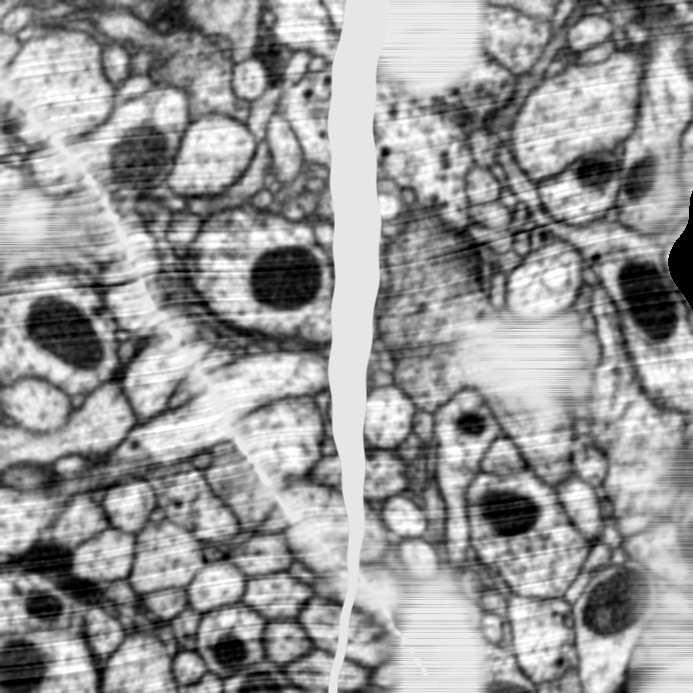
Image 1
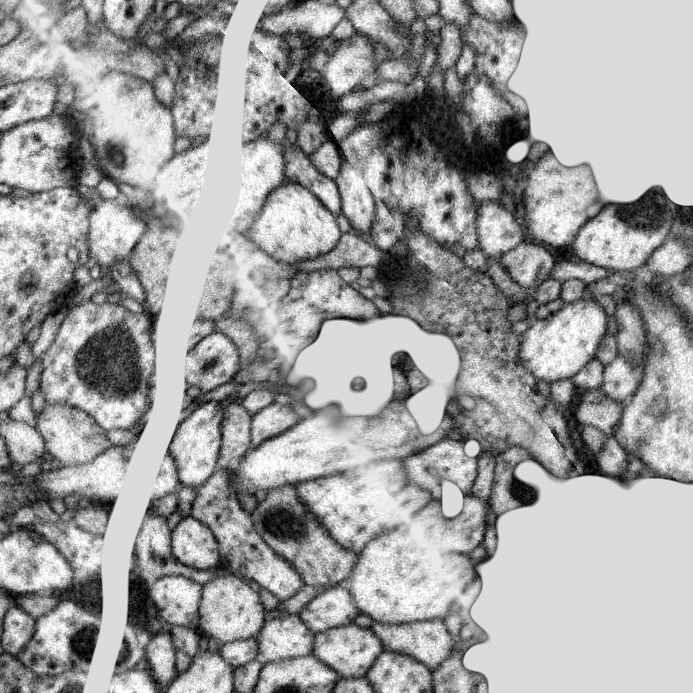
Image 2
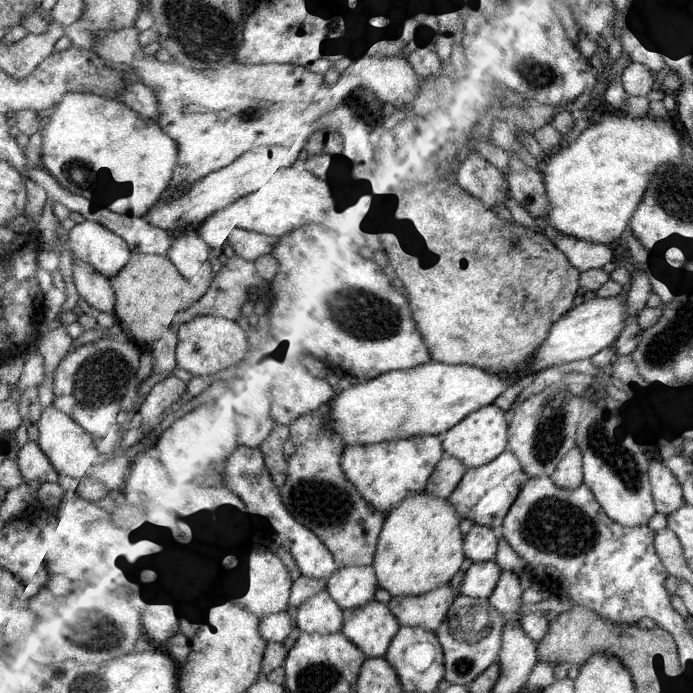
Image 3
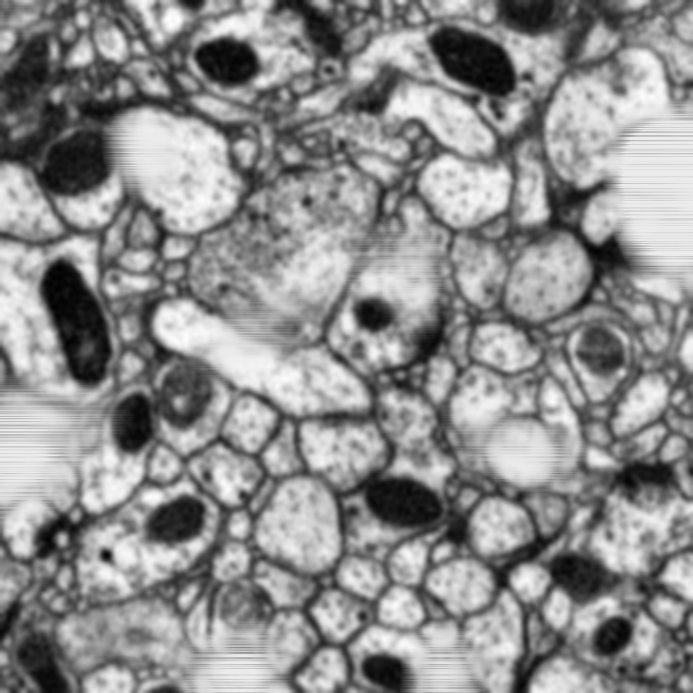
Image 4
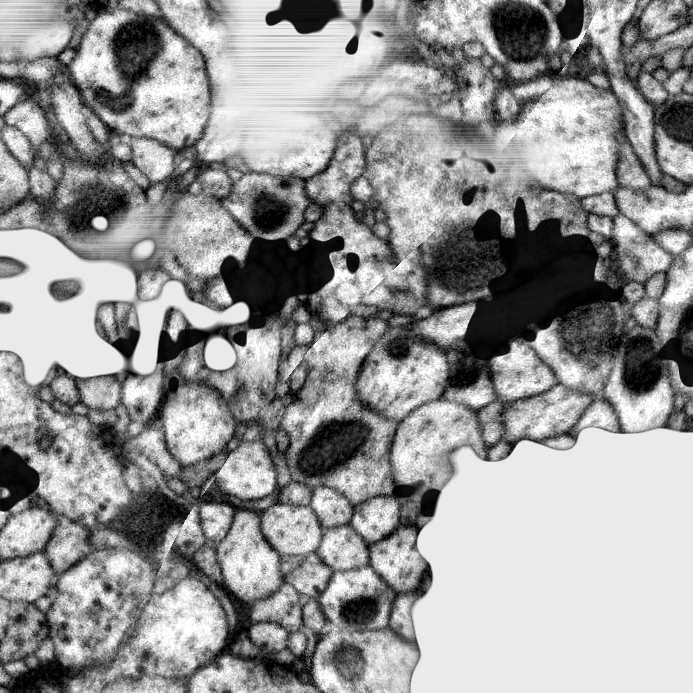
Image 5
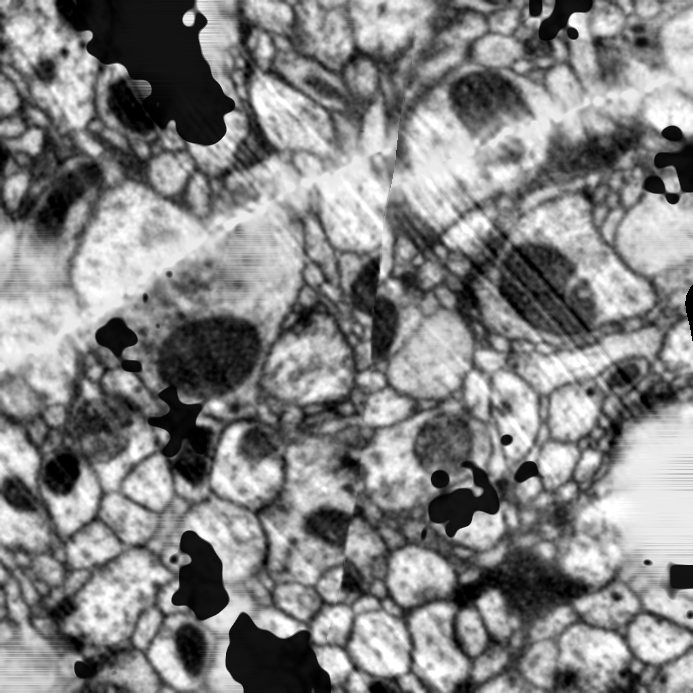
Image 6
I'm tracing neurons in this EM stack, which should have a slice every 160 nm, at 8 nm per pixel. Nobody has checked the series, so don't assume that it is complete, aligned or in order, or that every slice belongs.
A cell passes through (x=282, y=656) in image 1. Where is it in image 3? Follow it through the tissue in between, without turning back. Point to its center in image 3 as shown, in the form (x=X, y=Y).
(x=378, y=684)

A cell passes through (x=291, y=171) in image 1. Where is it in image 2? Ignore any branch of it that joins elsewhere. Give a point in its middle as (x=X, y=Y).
(x=358, y=203)

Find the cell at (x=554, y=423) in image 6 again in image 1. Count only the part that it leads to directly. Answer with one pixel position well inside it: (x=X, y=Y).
(x=37, y=405)

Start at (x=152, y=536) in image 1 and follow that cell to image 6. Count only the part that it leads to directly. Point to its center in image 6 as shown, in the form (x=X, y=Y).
(x=377, y=644)

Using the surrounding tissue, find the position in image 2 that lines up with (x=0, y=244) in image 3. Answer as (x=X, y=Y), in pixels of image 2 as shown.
(x=31, y=205)

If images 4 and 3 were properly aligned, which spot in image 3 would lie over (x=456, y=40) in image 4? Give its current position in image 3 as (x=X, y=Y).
(x=282, y=87)

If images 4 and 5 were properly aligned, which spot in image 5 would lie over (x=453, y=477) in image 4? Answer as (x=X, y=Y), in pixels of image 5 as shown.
(x=285, y=424)

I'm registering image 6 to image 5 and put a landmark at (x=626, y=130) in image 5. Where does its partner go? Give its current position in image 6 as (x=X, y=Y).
(x=42, y=229)

